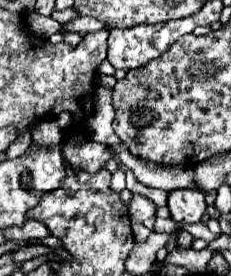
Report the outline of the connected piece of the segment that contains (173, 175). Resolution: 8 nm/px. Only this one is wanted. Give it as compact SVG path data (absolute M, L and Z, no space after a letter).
M121 143L113 145L111 149L121 159L121 163L135 173L137 181L147 185L147 187L157 187L157 189L163 189L163 191L173 191L173 189L179 189L179 187L187 187L189 189L191 183L193 183L193 169L161 167L161 165L155 165L155 163L139 161Z

